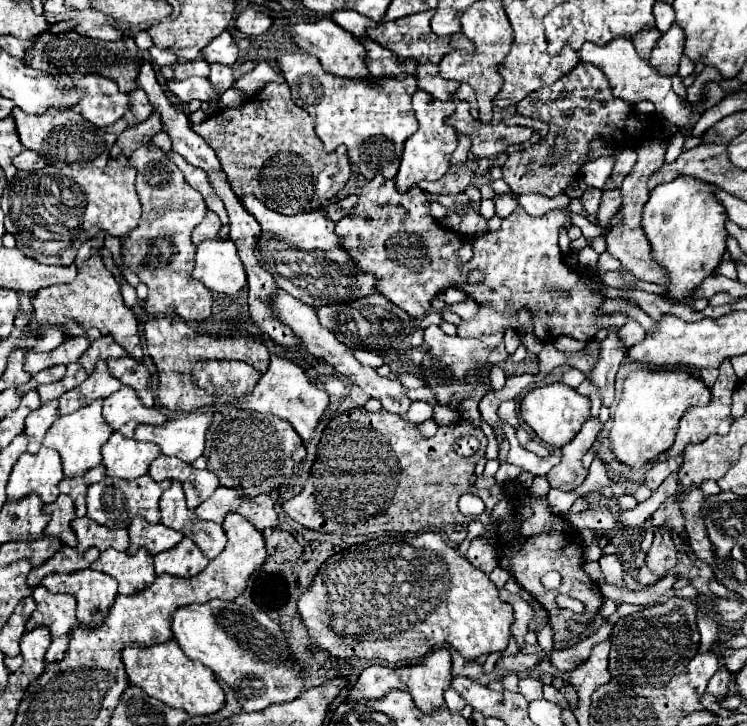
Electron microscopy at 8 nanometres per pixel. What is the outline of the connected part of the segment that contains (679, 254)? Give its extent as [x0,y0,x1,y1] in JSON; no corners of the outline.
[642,176,726,302]

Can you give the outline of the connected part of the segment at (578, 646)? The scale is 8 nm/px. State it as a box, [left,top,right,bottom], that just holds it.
[550,624,612,670]

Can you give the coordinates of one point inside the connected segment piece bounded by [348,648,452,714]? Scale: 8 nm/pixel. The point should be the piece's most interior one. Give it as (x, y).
(425, 682)

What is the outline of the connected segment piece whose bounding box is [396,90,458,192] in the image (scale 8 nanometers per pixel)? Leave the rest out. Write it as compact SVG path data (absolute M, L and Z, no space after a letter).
M416 90L412 96L412 106L418 118L420 128L404 142L404 152L402 152L402 162L396 174L396 188L400 192L406 192L420 180L438 180L446 174L448 164L450 164L450 154L458 146L458 136L454 128L448 128L444 124L444 118L454 110L454 100L436 100L432 94L424 90Z

